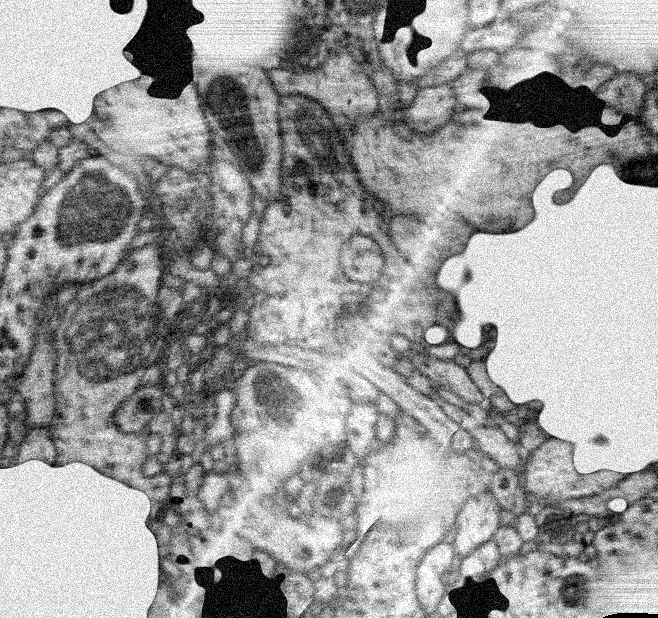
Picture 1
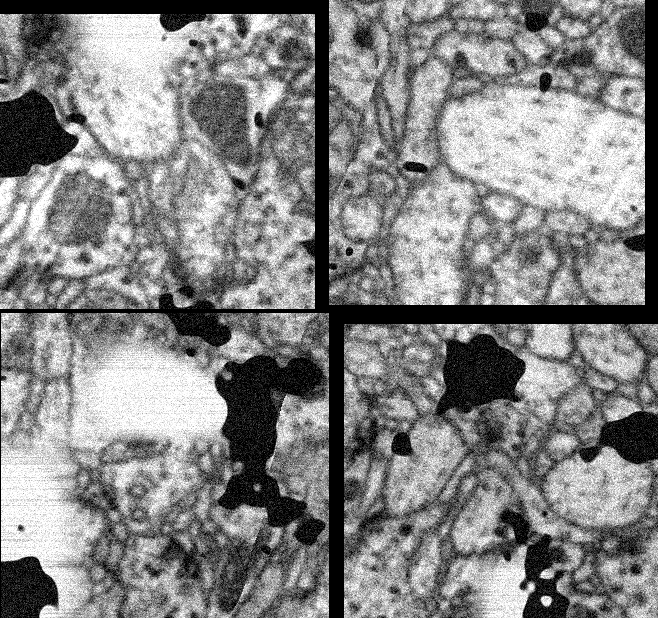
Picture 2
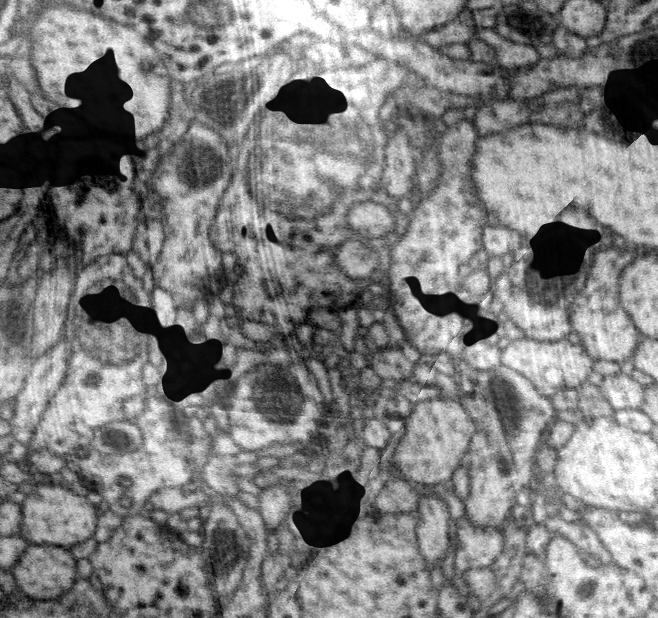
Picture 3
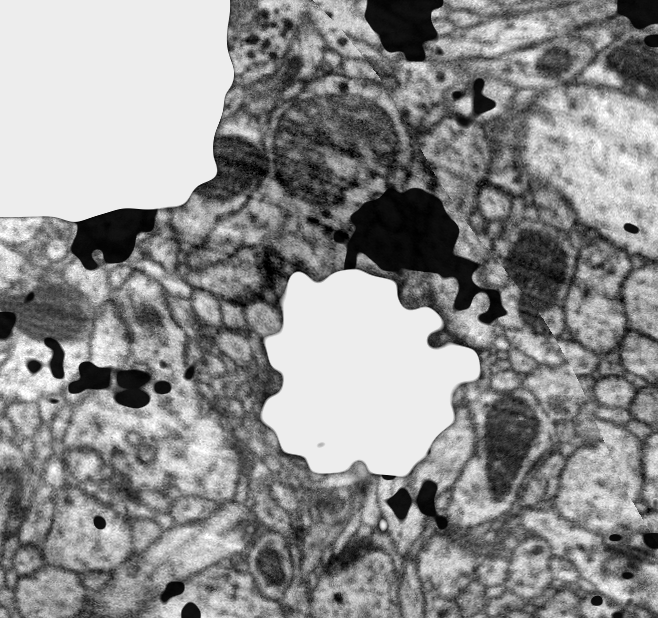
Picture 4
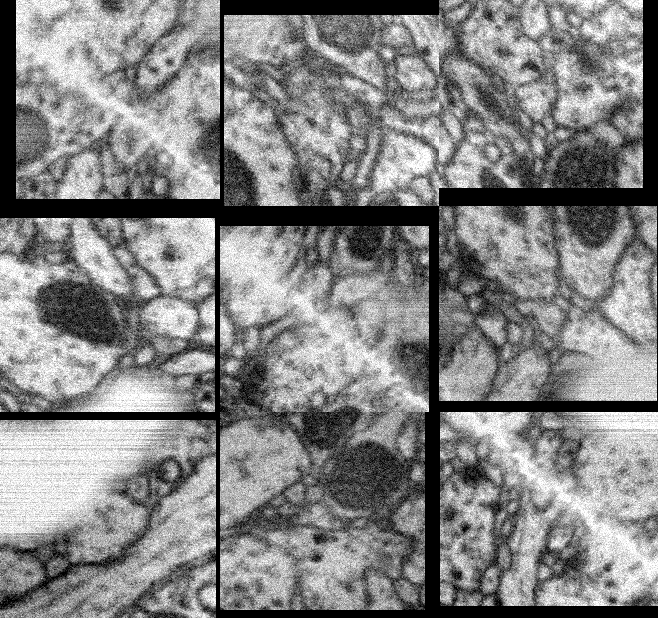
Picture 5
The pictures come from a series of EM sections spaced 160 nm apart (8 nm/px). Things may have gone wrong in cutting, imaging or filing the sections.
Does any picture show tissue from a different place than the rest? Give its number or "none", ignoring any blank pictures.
none

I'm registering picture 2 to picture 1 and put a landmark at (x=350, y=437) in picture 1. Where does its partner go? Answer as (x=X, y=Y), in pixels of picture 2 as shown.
(x=369, y=442)

